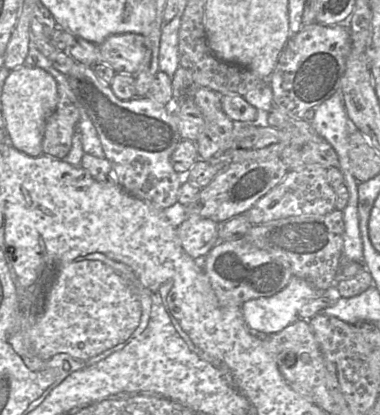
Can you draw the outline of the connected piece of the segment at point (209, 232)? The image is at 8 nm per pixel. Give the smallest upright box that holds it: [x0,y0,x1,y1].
[177,215,219,258]

